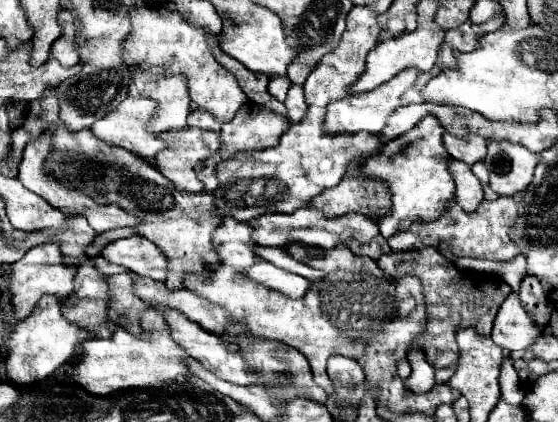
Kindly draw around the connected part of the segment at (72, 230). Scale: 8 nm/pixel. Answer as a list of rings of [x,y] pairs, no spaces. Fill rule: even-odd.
[[[73,216],[73,222],[69,222],[69,228],[65,232],[57,232],[57,236],[51,236],[50,242],[59,242],[61,250],[65,254],[63,263],[77,264],[81,266],[81,262],[87,262],[89,256],[85,252],[87,246],[93,244],[93,240],[97,238],[97,232],[93,228],[89,228],[87,218],[85,216]]]

